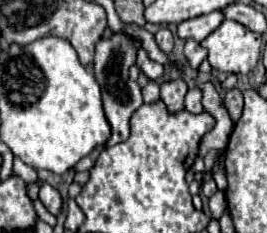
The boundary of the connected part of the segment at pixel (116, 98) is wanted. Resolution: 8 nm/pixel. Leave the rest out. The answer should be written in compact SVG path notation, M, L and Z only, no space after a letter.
M113 34L109 40L99 40L97 48L95 48L95 60L93 60L93 68L95 68L95 78L101 86L101 94L103 94L103 108L105 108L105 116L111 124L111 138L105 144L115 146L119 142L125 142L129 138L129 120L133 116L133 112L137 108L143 106L143 96L141 96L141 88L137 82L133 82L129 78L129 68L135 62L135 48L129 44L127 36L123 34Z

